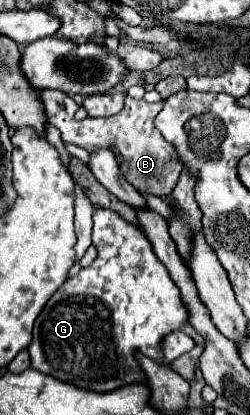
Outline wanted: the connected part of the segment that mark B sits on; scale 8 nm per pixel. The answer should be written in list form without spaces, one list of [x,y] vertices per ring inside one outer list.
[[[39,90],[37,94],[39,94],[39,100],[43,102],[47,122],[53,124],[55,128],[59,128],[65,142],[77,144],[77,146],[85,148],[87,152],[93,152],[95,148],[101,148],[101,146],[103,148],[115,146],[125,160],[119,166],[121,166],[123,176],[129,180],[129,184],[133,184],[139,192],[149,192],[153,196],[171,194],[183,166],[171,144],[169,144],[169,156],[167,156],[167,142],[165,142],[163,134],[159,130],[155,130],[155,126],[153,126],[153,120],[159,114],[159,110],[163,108],[163,102],[149,104],[145,100],[127,96],[125,108],[119,114],[109,116],[109,118],[89,118],[89,122],[77,122],[75,112],[79,106],[69,94],[59,92],[59,90]]]

